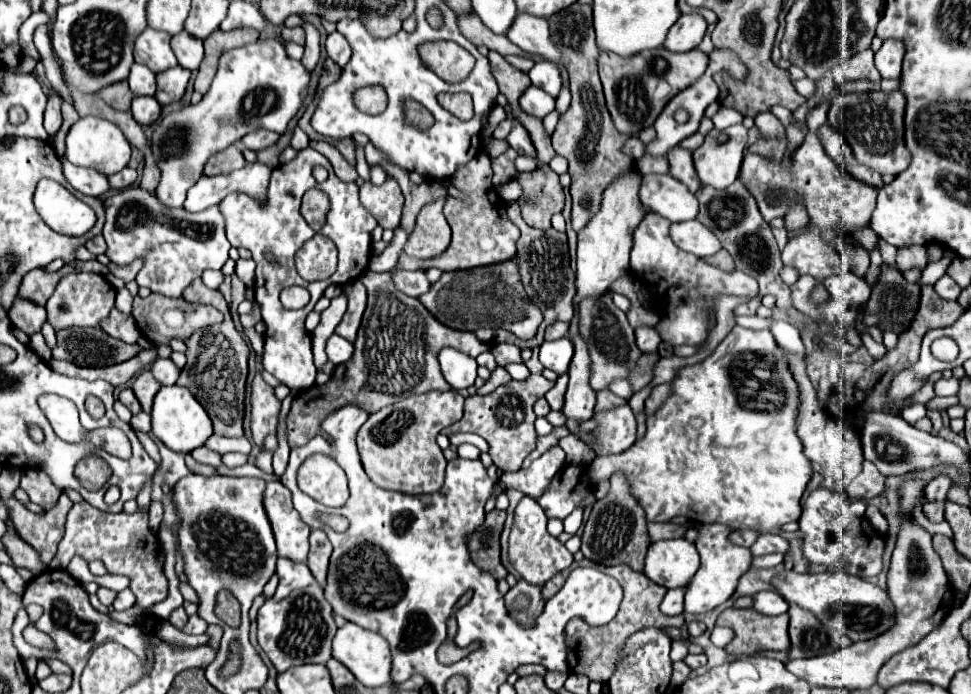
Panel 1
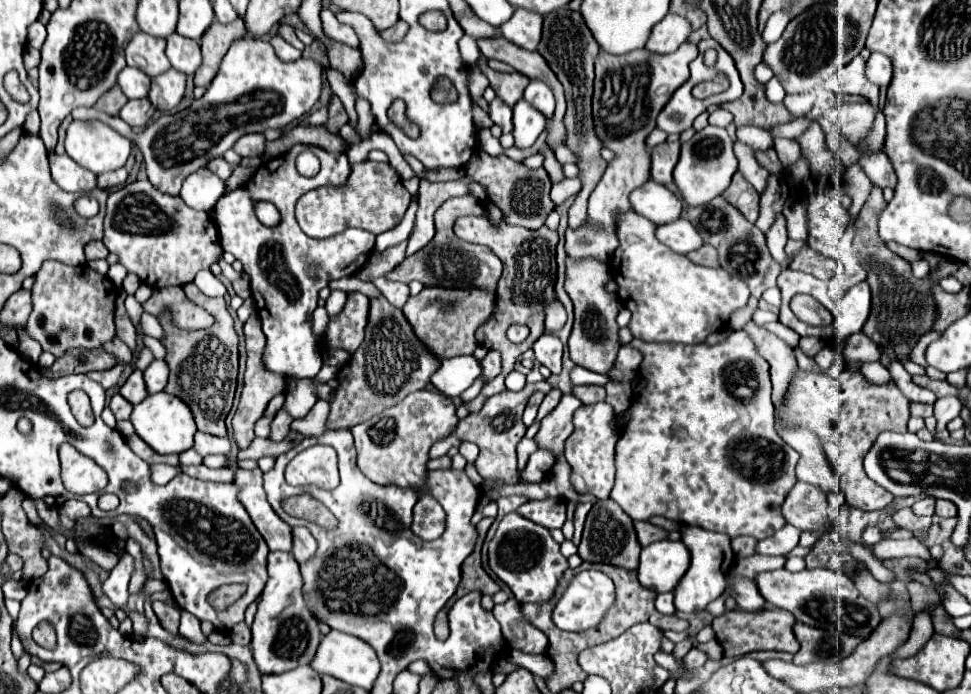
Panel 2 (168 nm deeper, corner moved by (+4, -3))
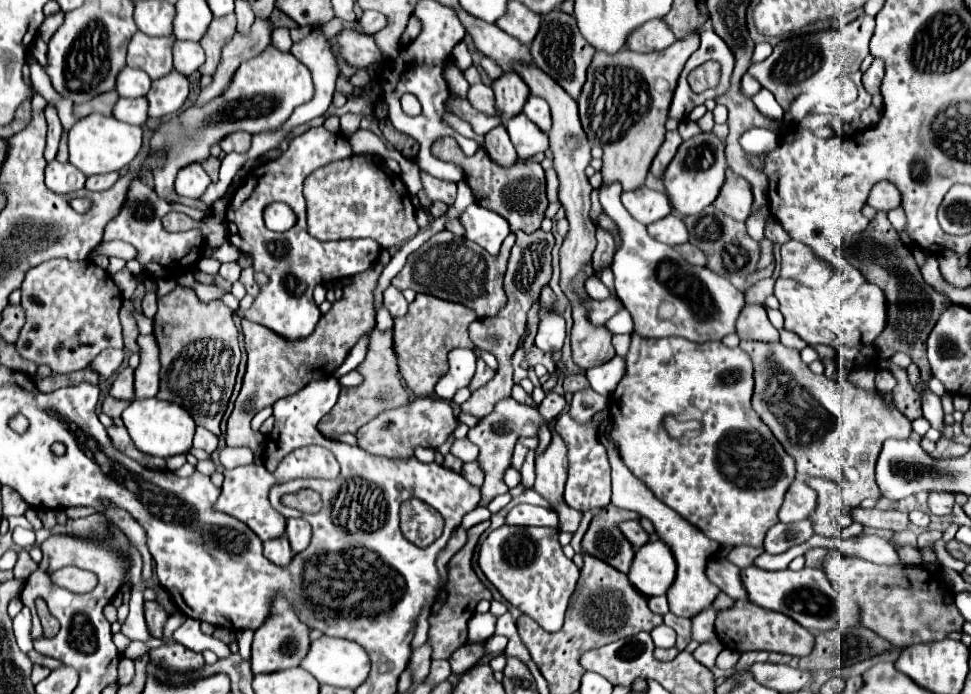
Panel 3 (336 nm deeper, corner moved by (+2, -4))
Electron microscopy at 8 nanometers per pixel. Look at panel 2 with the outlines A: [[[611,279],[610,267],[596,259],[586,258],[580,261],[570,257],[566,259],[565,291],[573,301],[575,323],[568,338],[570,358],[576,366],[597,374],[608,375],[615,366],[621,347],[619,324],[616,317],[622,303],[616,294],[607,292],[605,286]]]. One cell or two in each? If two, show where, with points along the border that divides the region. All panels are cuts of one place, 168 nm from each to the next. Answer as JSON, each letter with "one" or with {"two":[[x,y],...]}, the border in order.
{"A":"one"}

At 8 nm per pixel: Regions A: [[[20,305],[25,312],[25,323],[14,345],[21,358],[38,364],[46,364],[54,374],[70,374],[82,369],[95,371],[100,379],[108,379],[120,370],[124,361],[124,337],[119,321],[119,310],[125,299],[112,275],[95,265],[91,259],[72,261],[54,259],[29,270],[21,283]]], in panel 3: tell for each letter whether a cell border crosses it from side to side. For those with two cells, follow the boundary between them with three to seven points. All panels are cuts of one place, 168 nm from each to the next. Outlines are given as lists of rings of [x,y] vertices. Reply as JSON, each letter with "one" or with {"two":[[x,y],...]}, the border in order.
{"A":{"two":[[123,349],[110,347],[104,349],[86,368]]}}

